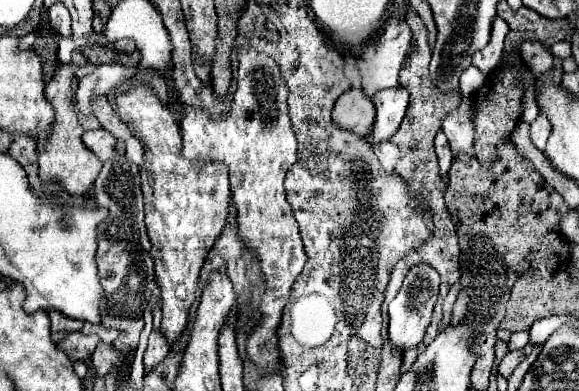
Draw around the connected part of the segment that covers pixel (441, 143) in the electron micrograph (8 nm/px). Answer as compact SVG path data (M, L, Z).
M440 132L440 134L436 136L434 146L436 146L436 154L438 154L440 176L446 180L446 178L448 178L448 170L450 170L450 166L452 166L452 162L454 162L454 154L452 154L452 150L450 150L450 146L448 146L448 140L446 140L444 132Z

